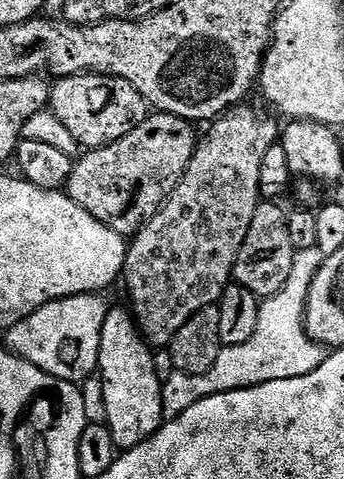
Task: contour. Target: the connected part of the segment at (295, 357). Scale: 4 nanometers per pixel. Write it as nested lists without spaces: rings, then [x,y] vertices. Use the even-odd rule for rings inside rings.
[[[300,250],[291,259],[291,271],[283,287],[272,298],[260,301],[257,326],[243,344],[223,346],[213,364],[200,374],[181,374],[171,372],[162,379],[163,416],[170,420],[176,418],[185,408],[202,398],[221,392],[249,388],[273,380],[285,380],[293,376],[305,376],[313,372],[322,362],[319,343],[303,329],[303,304],[311,286],[311,277],[319,270],[321,255],[318,250]]]

